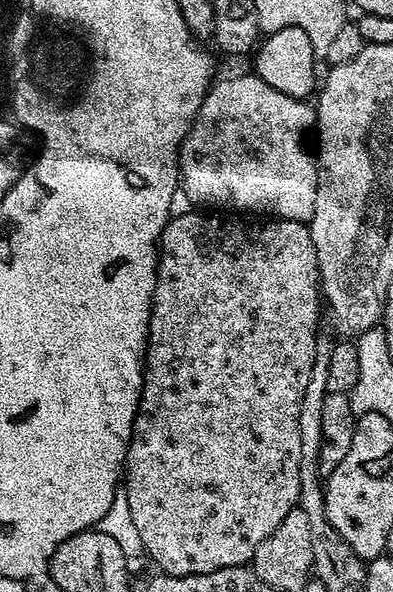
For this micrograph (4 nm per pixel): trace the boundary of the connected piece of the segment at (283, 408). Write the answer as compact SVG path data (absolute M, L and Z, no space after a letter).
M192 210L172 216L159 239L159 265L155 267L155 293L147 331L147 355L143 361L140 413L133 422L125 465L125 491L137 526L138 543L143 543L144 550L159 567L156 569L169 576L200 576L222 568L250 565L257 546L261 546L261 542L281 526L285 514L298 505L301 429L297 426L297 418L321 339L320 333L315 333L319 328L321 289L317 250L313 246L310 227L301 220L267 218L262 221L264 224L246 224L243 221L246 219L231 214L202 216L199 212L202 211Z

